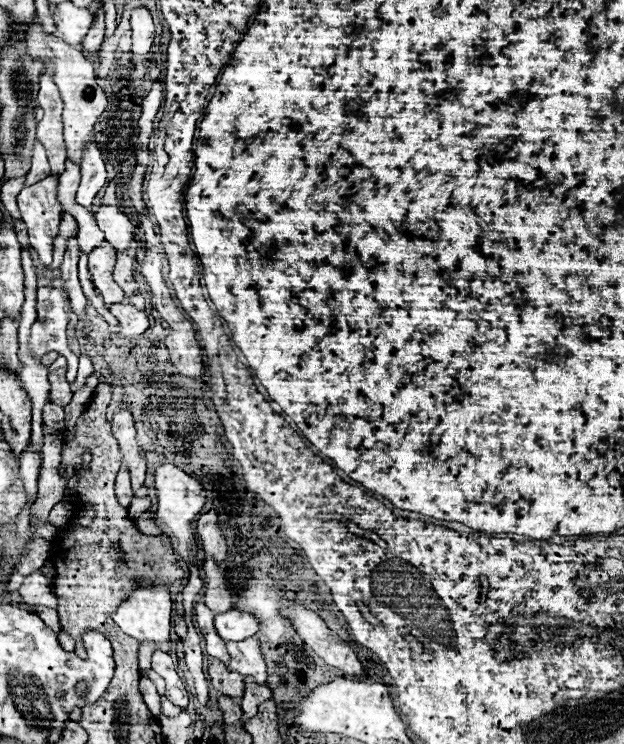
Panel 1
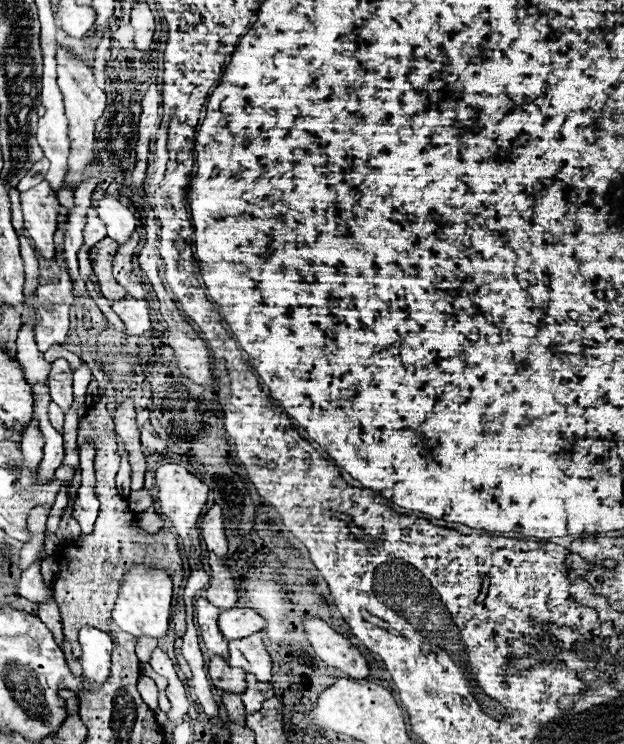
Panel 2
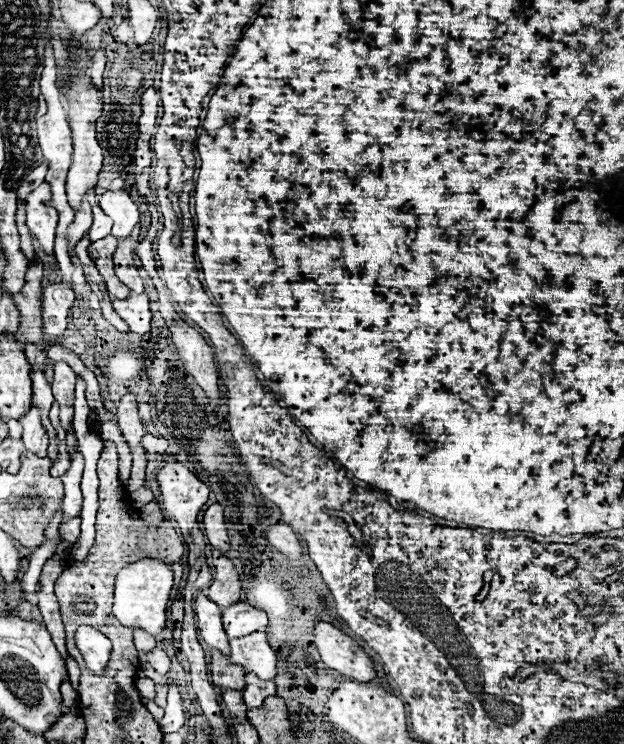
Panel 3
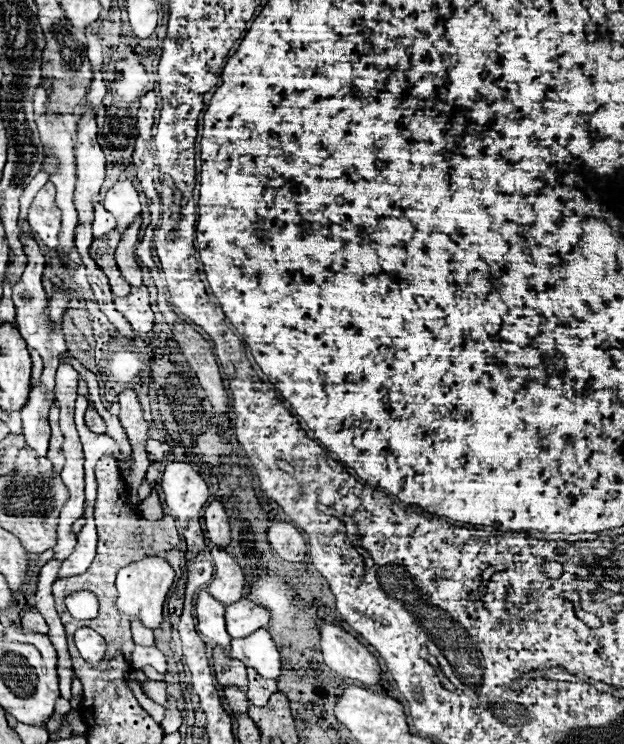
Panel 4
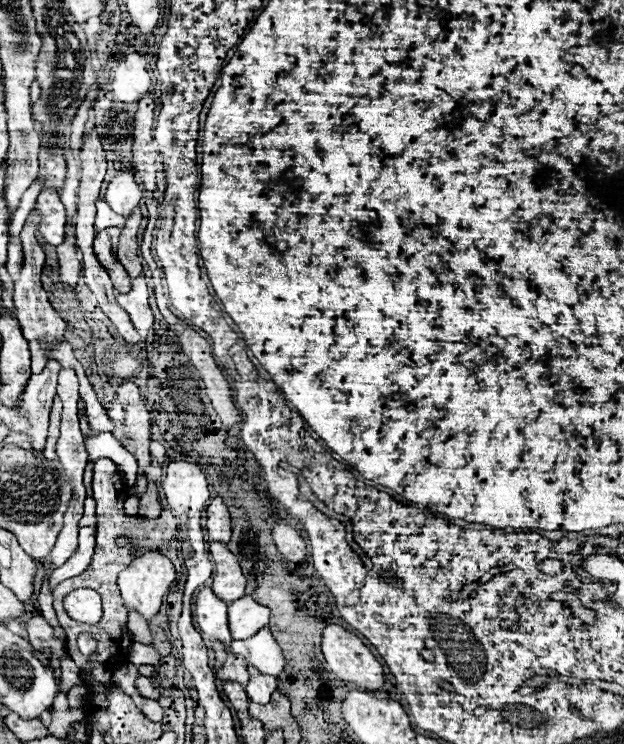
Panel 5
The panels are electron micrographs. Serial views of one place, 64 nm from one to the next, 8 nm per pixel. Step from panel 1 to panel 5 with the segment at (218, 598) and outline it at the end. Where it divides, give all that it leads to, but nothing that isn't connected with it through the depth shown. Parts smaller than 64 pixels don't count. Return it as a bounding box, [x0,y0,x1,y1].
[210,542,246,604]

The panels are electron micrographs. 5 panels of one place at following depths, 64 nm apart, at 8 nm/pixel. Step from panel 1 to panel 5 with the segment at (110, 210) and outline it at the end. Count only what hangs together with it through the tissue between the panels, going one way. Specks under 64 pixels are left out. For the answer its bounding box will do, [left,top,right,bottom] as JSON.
[104,172,142,218]

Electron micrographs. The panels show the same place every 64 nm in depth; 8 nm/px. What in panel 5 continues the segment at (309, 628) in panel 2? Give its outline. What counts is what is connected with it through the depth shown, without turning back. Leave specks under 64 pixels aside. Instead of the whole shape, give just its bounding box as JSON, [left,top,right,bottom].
[322,624,384,692]

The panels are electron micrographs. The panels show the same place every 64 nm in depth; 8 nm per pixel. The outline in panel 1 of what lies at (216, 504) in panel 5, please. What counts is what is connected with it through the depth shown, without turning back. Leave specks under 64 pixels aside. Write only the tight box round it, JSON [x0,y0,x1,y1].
[196,510,226,562]

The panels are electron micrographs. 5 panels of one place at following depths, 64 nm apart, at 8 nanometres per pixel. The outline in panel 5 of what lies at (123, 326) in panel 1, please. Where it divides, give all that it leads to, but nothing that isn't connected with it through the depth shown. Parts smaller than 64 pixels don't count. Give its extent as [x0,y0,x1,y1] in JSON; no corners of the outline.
[116,276,154,330]

